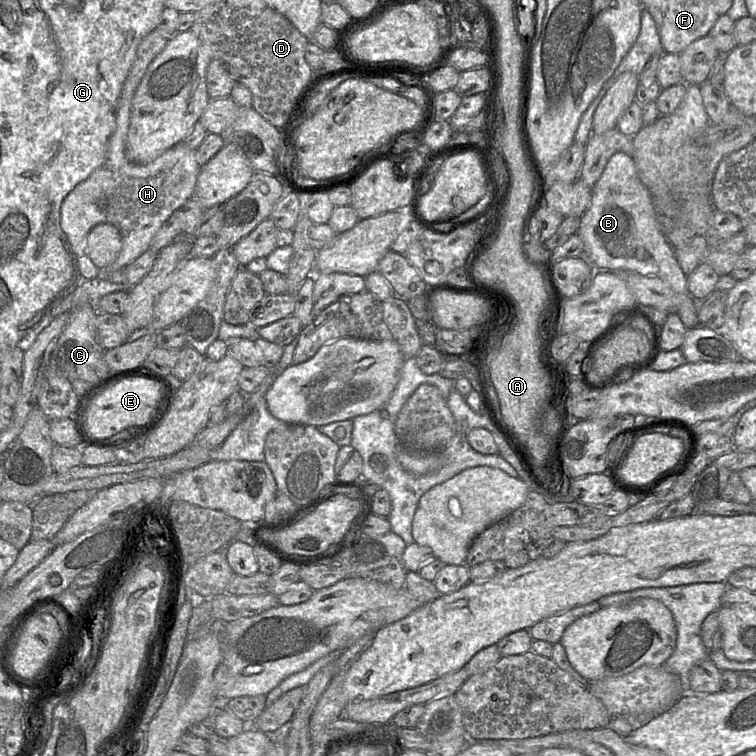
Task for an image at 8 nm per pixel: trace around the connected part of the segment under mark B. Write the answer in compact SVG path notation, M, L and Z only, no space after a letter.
M617 152L608 160L592 187L590 206L581 216L577 233L583 241L585 257L596 270L635 271L661 278L676 293L676 313L686 328L699 325L699 301L688 293L687 275L662 232L650 193L641 182L631 156Z

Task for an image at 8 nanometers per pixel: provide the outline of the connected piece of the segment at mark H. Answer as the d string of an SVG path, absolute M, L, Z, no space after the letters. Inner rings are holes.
M157 30L149 33L139 44L134 64L124 81L116 110L116 129L109 139L105 162L78 184L61 205L61 228L77 257L83 280L106 278L125 269L150 249L151 241L169 216L193 197L200 165L195 151L180 142L166 150L154 161L137 165L126 158L126 141L130 124L132 99L150 63L164 50L169 39ZM100 223L114 225L121 235L122 249L117 259L105 269L98 269L85 253L85 241L90 230Z

